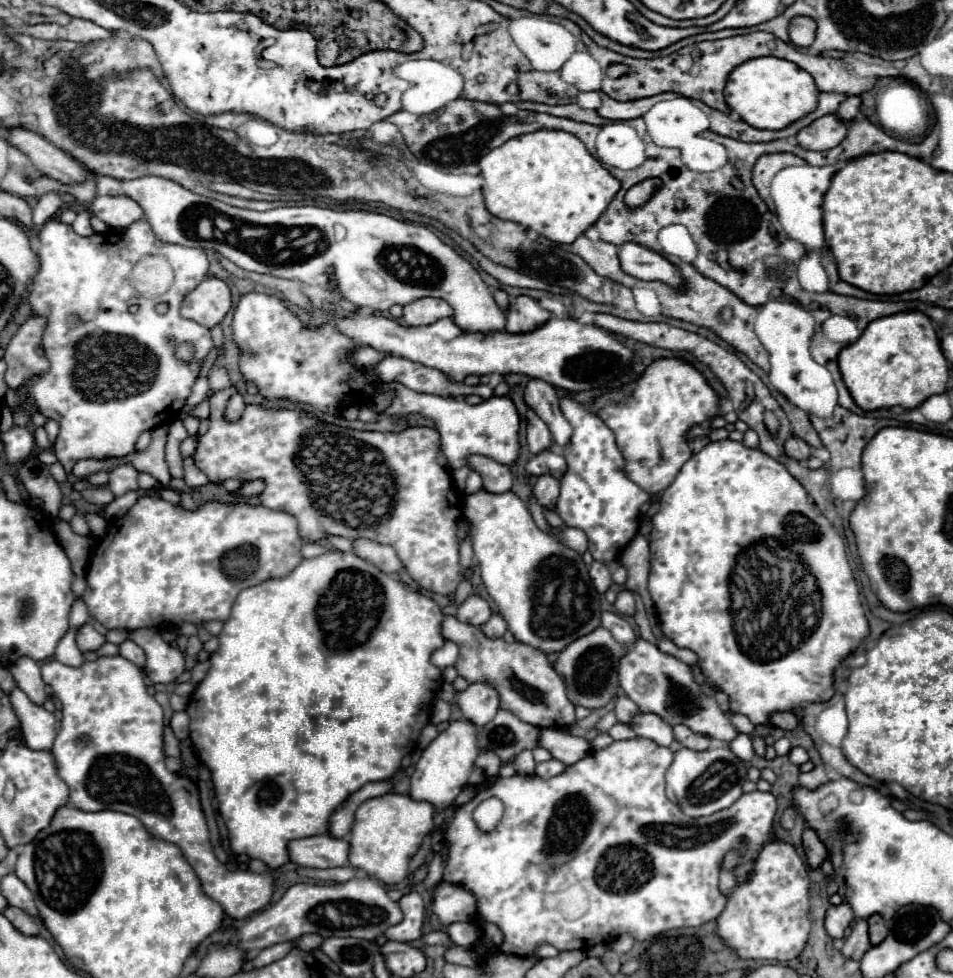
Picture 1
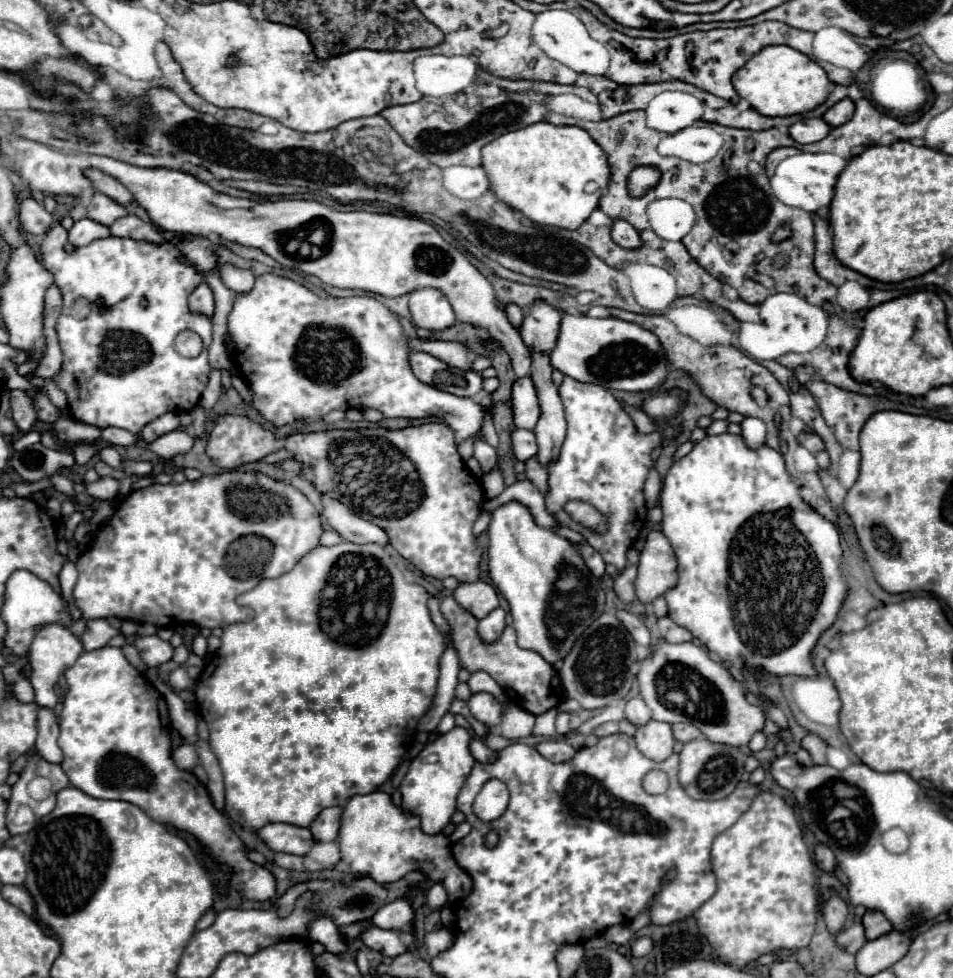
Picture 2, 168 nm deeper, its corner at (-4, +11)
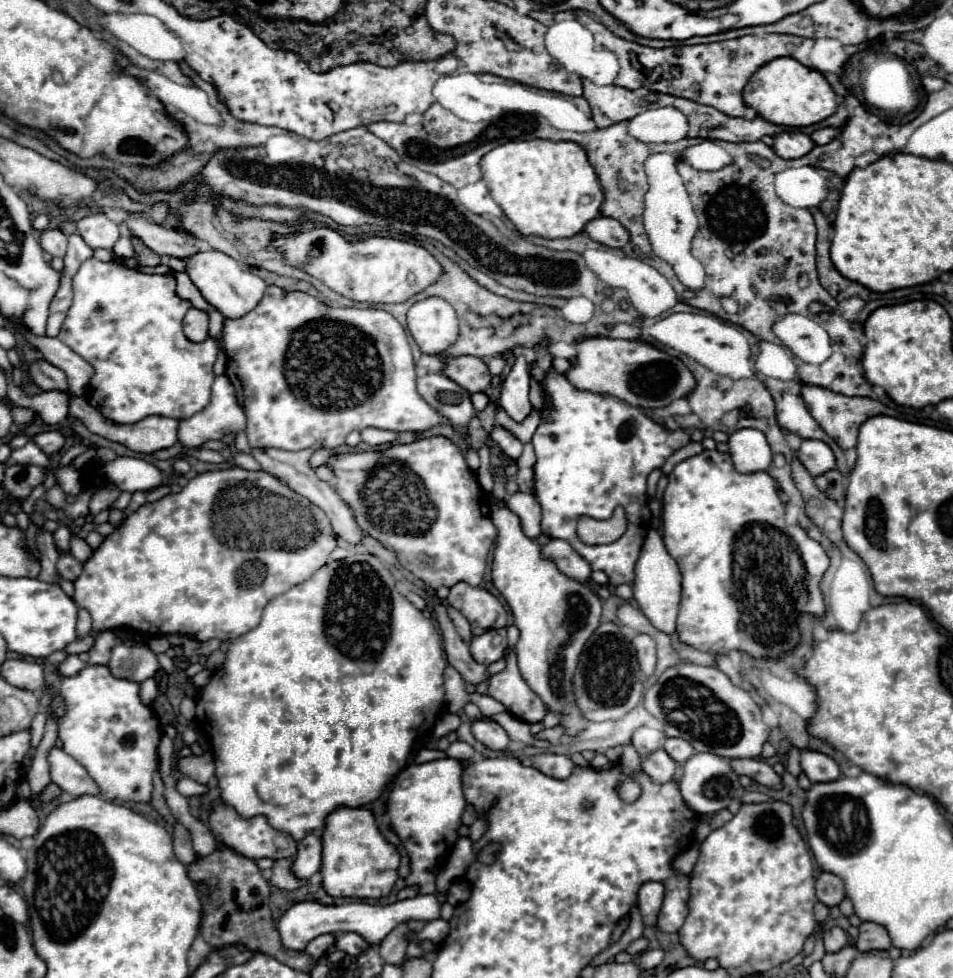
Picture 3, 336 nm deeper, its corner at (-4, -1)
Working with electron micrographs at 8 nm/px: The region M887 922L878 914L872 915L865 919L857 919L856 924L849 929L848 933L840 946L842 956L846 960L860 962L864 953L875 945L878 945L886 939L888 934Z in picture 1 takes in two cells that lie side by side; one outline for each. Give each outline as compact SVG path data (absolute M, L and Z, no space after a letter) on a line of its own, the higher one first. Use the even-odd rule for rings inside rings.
M878 914L868 917L868 935L871 945L878 945L886 939L888 934L887 924L888 923L882 919L882 916L879 916Z
M857 919L856 924L849 929L841 943L844 943L844 947L839 947L842 956L845 957L846 960L860 962L864 953L866 953L870 947L873 947L873 945L870 944L867 920Z

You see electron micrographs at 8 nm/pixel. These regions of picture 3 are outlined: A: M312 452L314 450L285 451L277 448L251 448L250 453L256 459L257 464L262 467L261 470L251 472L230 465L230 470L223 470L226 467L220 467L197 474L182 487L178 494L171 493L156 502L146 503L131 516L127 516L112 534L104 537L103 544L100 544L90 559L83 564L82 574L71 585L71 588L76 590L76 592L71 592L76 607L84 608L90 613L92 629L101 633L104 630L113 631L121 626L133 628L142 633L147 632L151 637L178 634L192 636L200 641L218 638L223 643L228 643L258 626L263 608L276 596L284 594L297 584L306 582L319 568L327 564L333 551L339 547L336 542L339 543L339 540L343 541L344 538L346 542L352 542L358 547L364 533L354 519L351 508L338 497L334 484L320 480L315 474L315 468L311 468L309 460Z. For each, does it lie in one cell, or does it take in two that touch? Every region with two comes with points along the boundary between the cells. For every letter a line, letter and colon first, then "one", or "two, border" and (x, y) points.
A: two, border (261, 470), (272, 473), (295, 492), (316, 505), (325, 514), (333, 532), (339, 539)

